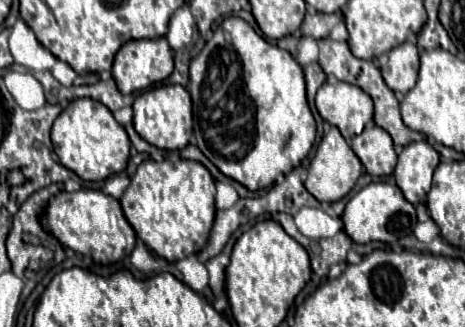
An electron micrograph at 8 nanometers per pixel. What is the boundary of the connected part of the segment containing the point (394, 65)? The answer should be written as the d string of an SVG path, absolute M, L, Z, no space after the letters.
M406 41L388 53L388 61L380 67L386 85L396 93L408 93L418 79L418 49L414 43Z

